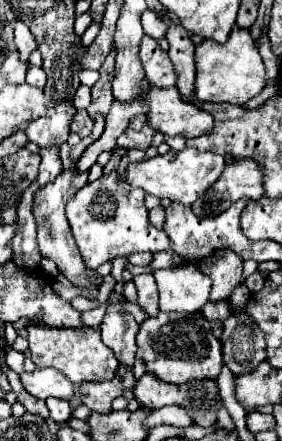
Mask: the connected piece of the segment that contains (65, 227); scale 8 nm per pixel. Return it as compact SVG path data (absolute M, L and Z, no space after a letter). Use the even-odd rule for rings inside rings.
M97 116L95 126L93 126L93 134L91 134L89 138L83 138L77 146L71 148L71 168L65 170L65 172L61 172L53 184L47 184L45 188L37 190L35 200L33 200L33 216L35 216L35 222L37 222L37 240L39 240L39 250L41 250L41 254L43 254L45 258L53 260L53 262L57 264L59 272L61 272L67 280L71 280L71 284L73 284L75 288L81 290L81 296L85 296L85 298L89 298L89 300L95 300L95 298L97 298L99 286L103 284L103 278L99 276L99 278L91 280L91 278L87 276L87 266L85 266L85 262L83 262L83 258L81 258L81 254L79 254L79 250L77 250L77 244L75 244L75 240L73 240L69 222L67 222L67 218L65 218L65 204L67 204L69 198L73 198L73 194L75 194L81 186L87 184L87 172L77 174L77 172L75 172L75 164L77 164L77 158L83 154L85 146L89 146L93 140L97 140L97 138L103 134L103 126L105 126L105 118L103 118L103 116Z

